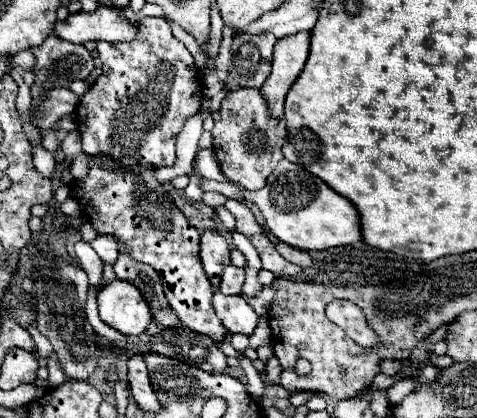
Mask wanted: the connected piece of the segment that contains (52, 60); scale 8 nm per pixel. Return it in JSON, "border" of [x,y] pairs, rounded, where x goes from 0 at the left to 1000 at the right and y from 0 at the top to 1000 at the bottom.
{"border":[[[99,86],[99,96],[73,115],[65,115],[65,124],[73,129],[73,158],[69,158],[69,177],[73,177],[73,201],[65,206],[65,230],[69,239],[86,239],[103,215],[111,211],[145,211],[145,201],[153,191],[182,191],[182,182],[195,172],[195,139],[191,124],[178,110],[166,105],[149,105],[136,96],[124,96],[119,86]]]}

